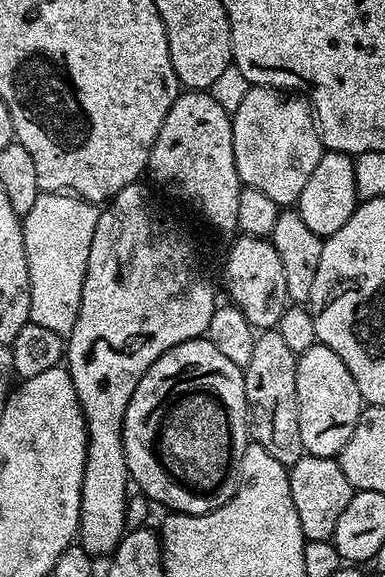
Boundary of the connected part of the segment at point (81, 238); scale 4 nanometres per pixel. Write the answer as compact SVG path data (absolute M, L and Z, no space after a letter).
M43 191L34 207L22 219L24 246L30 275L29 321L67 338L74 331L78 307L82 303L82 283L86 279L86 259L90 259L90 239L98 223L100 209L83 197Z

